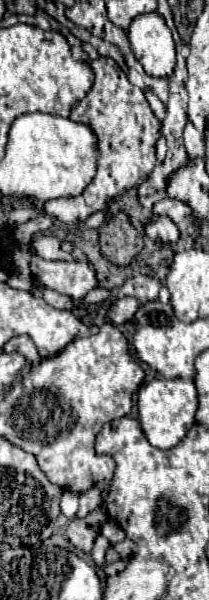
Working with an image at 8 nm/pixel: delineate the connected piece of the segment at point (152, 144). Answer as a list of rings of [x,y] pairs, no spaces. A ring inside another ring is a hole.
[[[96,58],[88,64],[94,70],[94,84],[88,94],[76,104],[70,120],[86,122],[98,134],[98,172],[80,196],[50,200],[43,206],[46,214],[66,224],[84,222],[90,214],[106,210],[110,200],[134,188],[142,178],[146,178],[156,164],[156,142],[162,136],[162,124],[146,102],[144,92],[138,86],[130,84],[124,70],[112,58]]]

